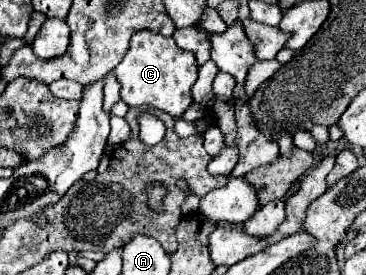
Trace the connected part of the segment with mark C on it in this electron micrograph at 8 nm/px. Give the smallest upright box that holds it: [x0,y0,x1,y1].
[115,32,197,118]

